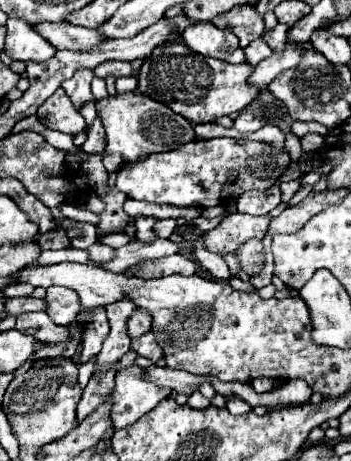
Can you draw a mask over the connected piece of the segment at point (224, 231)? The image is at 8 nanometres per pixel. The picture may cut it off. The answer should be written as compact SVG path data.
M235 213L225 217L215 229L201 233L201 241L209 251L227 255L249 239L263 239L267 235L269 221L271 215L253 217L253 215Z

